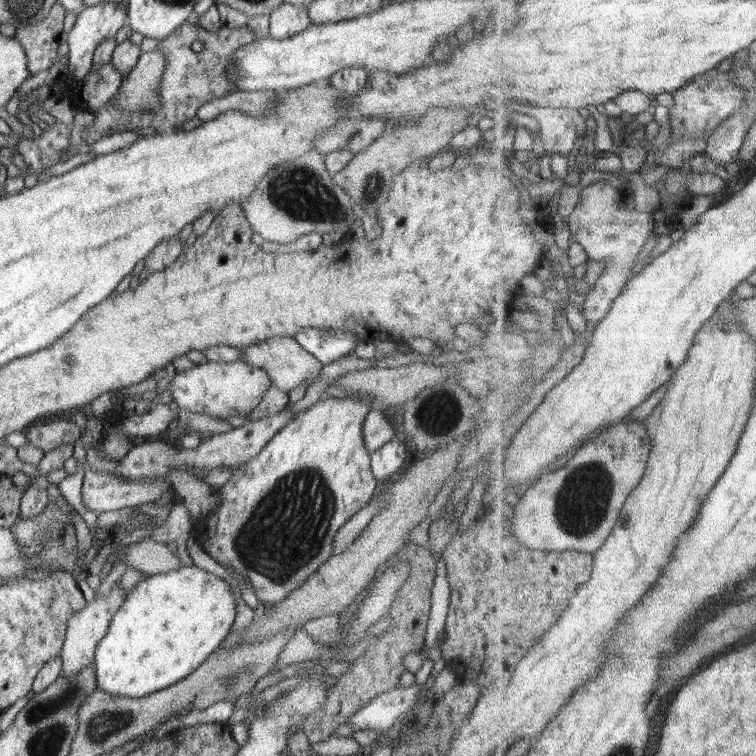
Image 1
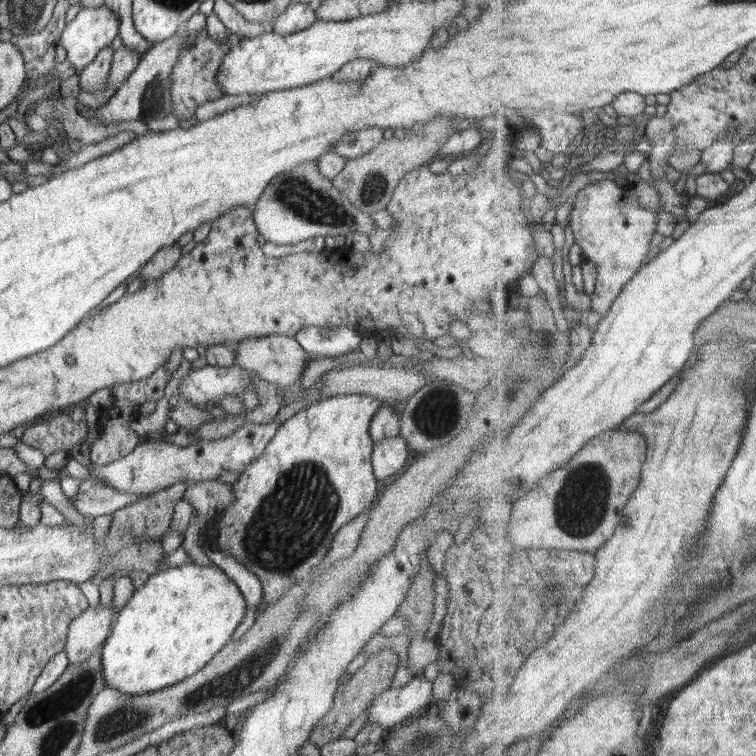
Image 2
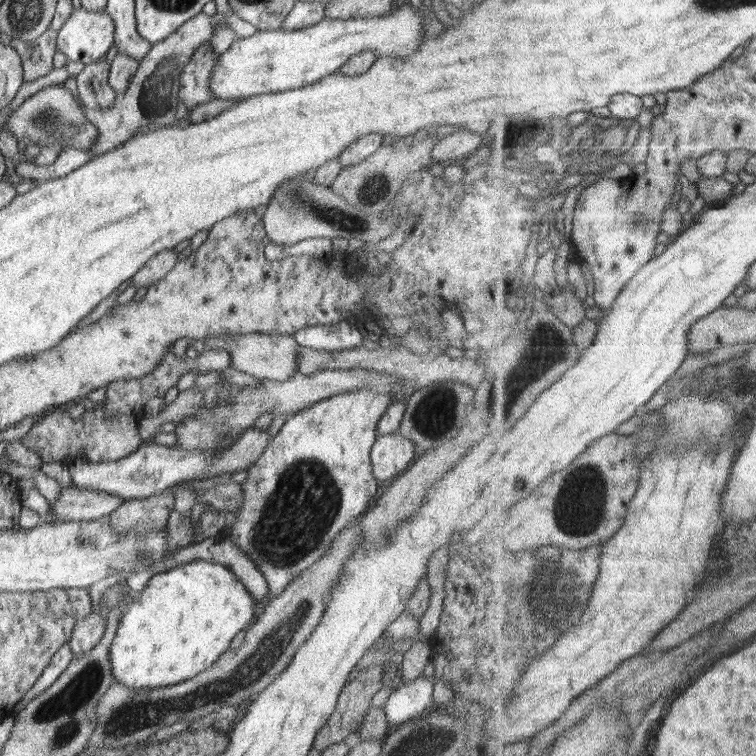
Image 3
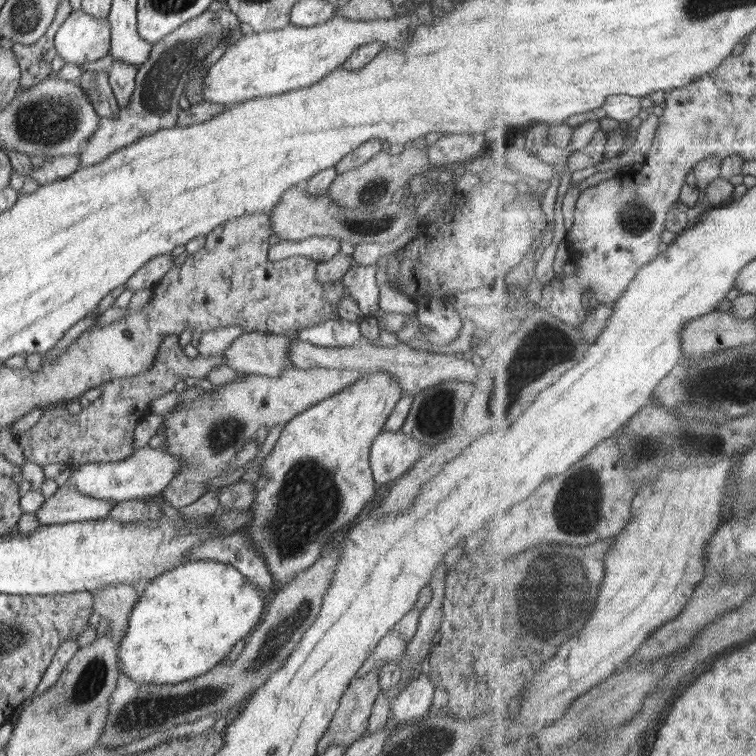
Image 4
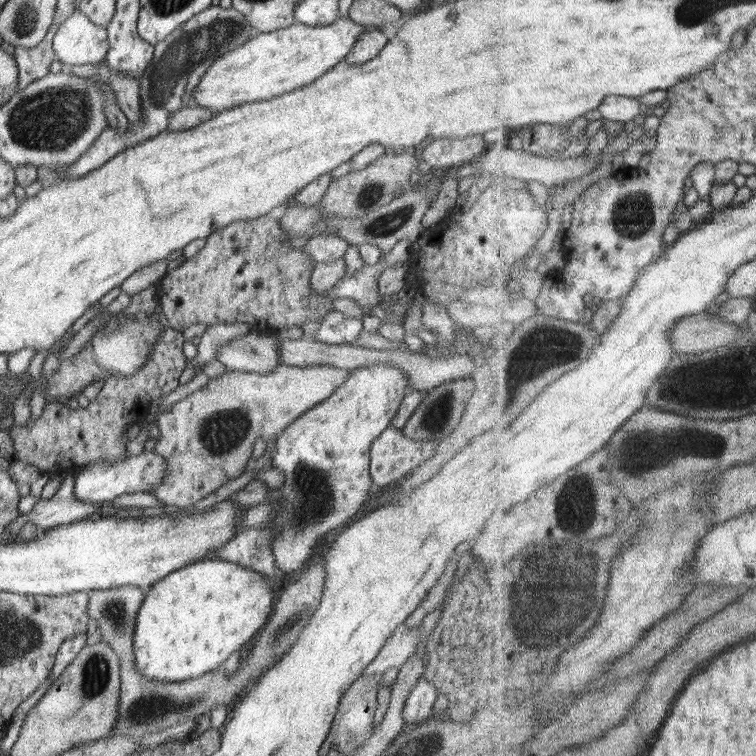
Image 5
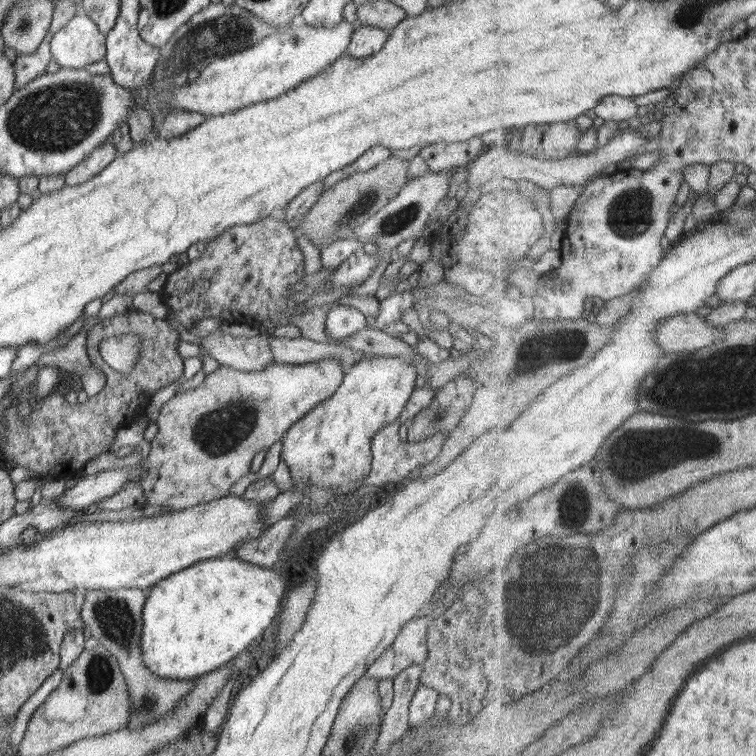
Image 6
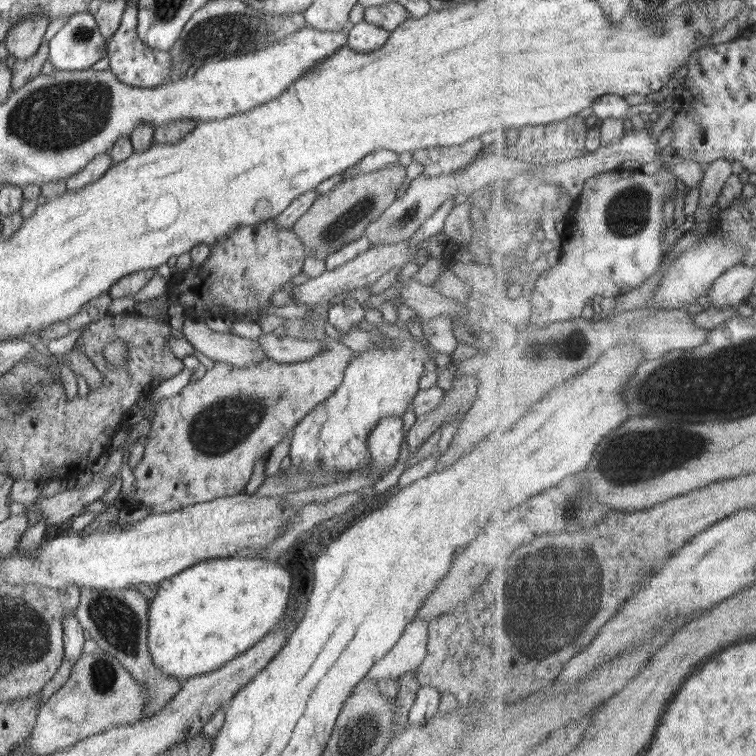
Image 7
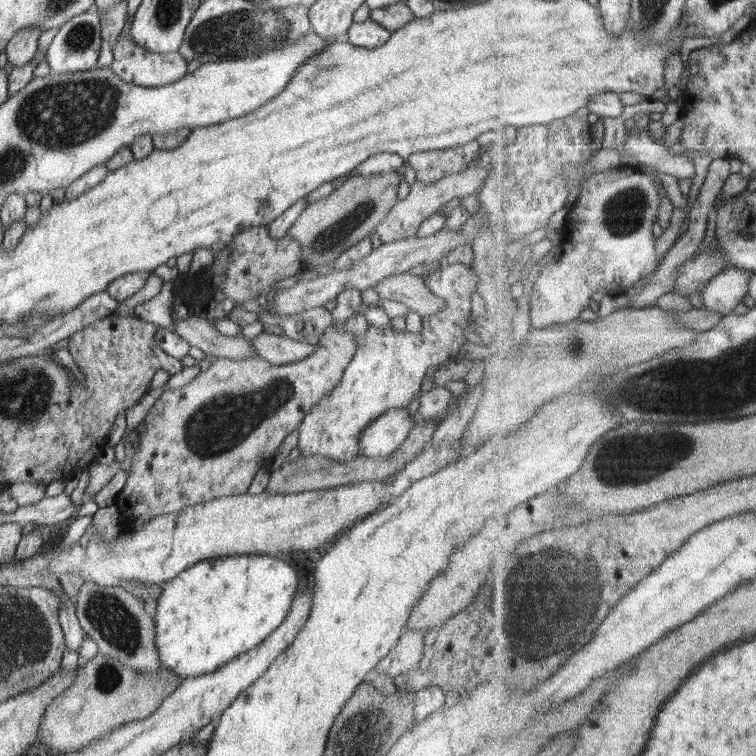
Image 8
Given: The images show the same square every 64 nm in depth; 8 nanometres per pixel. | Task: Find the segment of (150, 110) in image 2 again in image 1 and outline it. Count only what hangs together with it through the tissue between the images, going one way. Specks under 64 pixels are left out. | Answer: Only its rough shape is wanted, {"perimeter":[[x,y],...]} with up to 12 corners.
{"perimeter":[[160,50],[141,52],[124,76],[115,106],[148,112],[158,106],[166,67]]}

